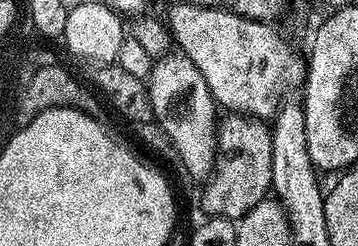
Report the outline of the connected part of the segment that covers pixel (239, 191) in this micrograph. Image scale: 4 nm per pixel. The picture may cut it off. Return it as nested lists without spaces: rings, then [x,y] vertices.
[[[228,113],[216,128],[216,166],[203,184],[200,207],[209,216],[221,215],[238,221],[258,205],[272,189],[272,133],[269,124],[250,115]]]

